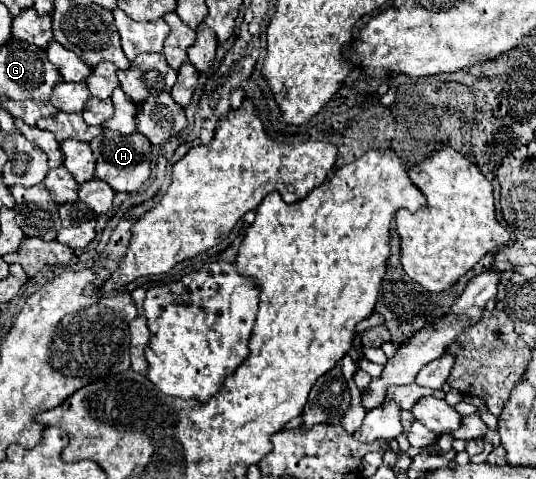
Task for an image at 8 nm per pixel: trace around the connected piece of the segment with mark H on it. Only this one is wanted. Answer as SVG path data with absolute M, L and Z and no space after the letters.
M105 128L103 134L93 138L93 142L89 142L89 144L91 144L91 150L97 160L95 178L107 182L115 192L137 192L143 186L143 182L149 180L149 176L151 176L151 142L145 140L141 132L125 136L125 134Z

